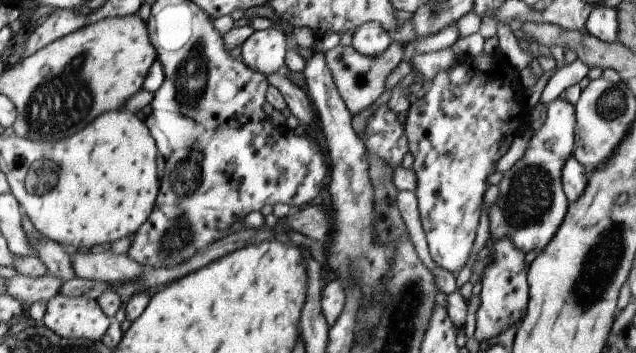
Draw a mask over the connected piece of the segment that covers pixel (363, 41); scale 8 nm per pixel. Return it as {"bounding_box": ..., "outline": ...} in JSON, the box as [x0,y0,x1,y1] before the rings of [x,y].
{"bounding_box":[352,22,390,58],"outline":[[[366,22],[352,33],[352,50],[366,58],[380,56],[390,44],[387,32],[376,22]]]}

